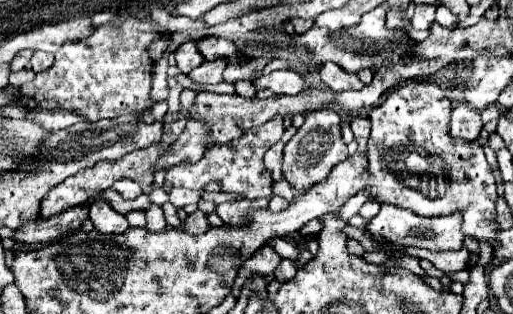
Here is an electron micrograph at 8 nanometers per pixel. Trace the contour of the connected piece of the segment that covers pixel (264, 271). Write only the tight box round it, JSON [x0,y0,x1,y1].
[231,245,281,297]

